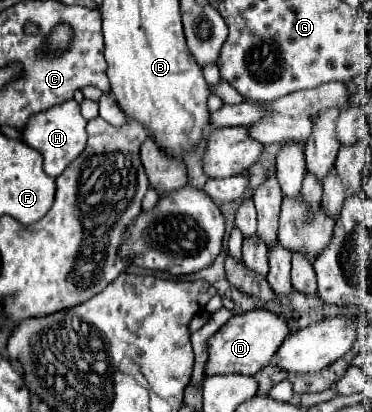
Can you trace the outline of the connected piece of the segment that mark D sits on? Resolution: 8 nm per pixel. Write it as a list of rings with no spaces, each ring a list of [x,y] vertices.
[[[254,309],[250,313],[234,315],[208,339],[208,361],[204,375],[254,375],[270,363],[270,357],[278,351],[278,345],[282,345],[286,335],[286,321],[282,321],[276,313]]]

